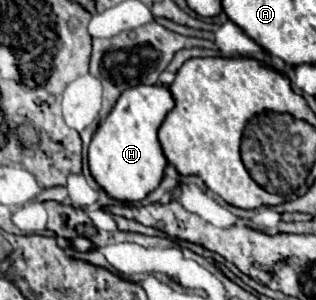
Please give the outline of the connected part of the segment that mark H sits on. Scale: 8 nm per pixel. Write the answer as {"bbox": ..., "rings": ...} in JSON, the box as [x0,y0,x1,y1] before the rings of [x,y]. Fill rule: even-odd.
{"bbox":[88,84,174,202],"rings":[[[138,84],[124,90],[112,112],[100,122],[88,148],[88,166],[108,196],[122,202],[138,202],[158,188],[168,160],[156,132],[172,108],[174,98],[168,86]]]}

